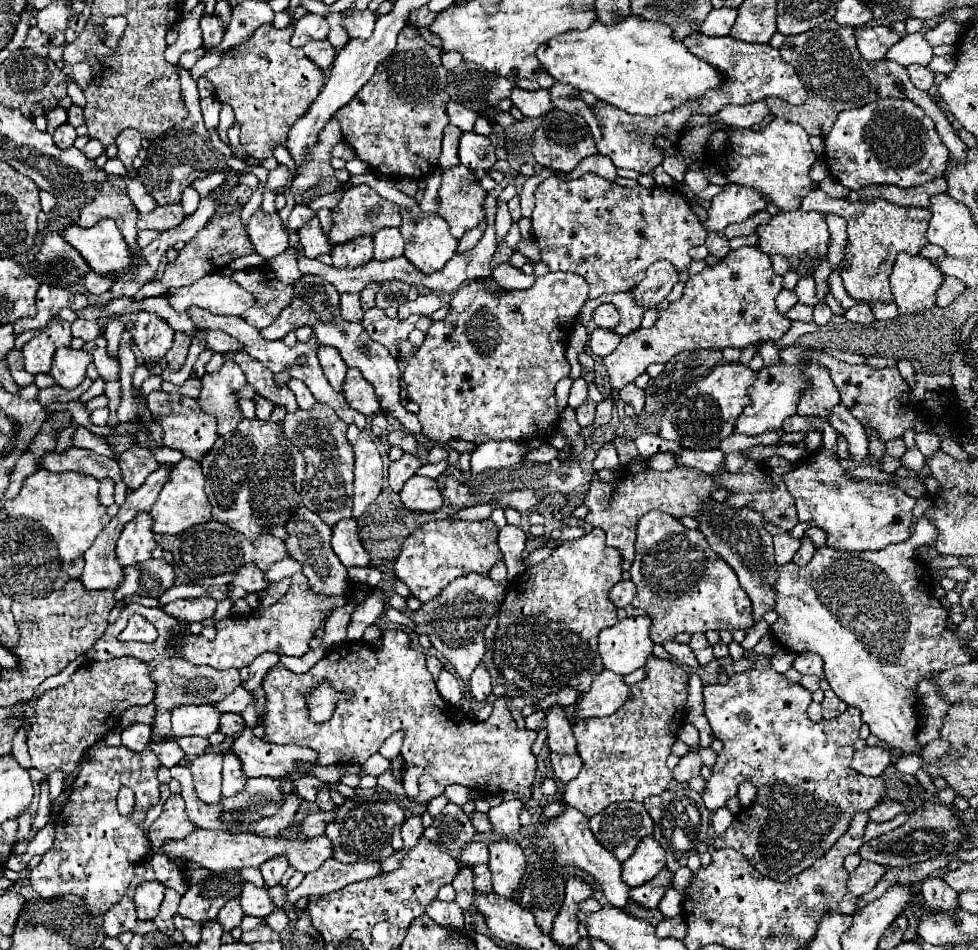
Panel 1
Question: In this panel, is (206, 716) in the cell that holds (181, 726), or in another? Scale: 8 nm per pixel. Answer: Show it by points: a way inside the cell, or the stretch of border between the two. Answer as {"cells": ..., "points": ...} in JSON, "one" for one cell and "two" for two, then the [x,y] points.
{"cells":"one","points":[[193,719]]}

